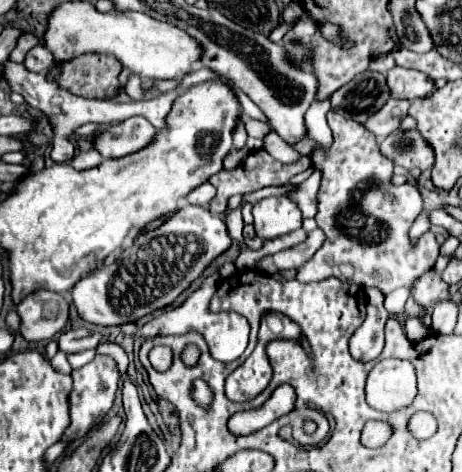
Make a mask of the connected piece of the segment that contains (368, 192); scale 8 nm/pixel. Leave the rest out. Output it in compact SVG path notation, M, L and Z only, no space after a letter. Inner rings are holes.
M330 111L328 125L334 133L334 143L326 153L314 151L314 157L312 157L314 165L322 169L322 183L318 189L318 213L314 219L318 227L326 233L326 243L306 265L298 269L296 279L300 283L310 283L310 281L324 281L326 277L338 277L342 281L358 283L360 287L366 287L366 289L376 287L382 293L388 293L400 287L412 289L414 283L424 273L428 273L438 259L438 243L432 231L424 233L414 247L410 247L410 241L408 241L408 229L422 211L422 197L418 193L418 187L412 183L404 183L400 187L390 185L394 163L380 153L374 135L362 123L344 119L336 111ZM344 265L352 267L350 277L344 275Z

